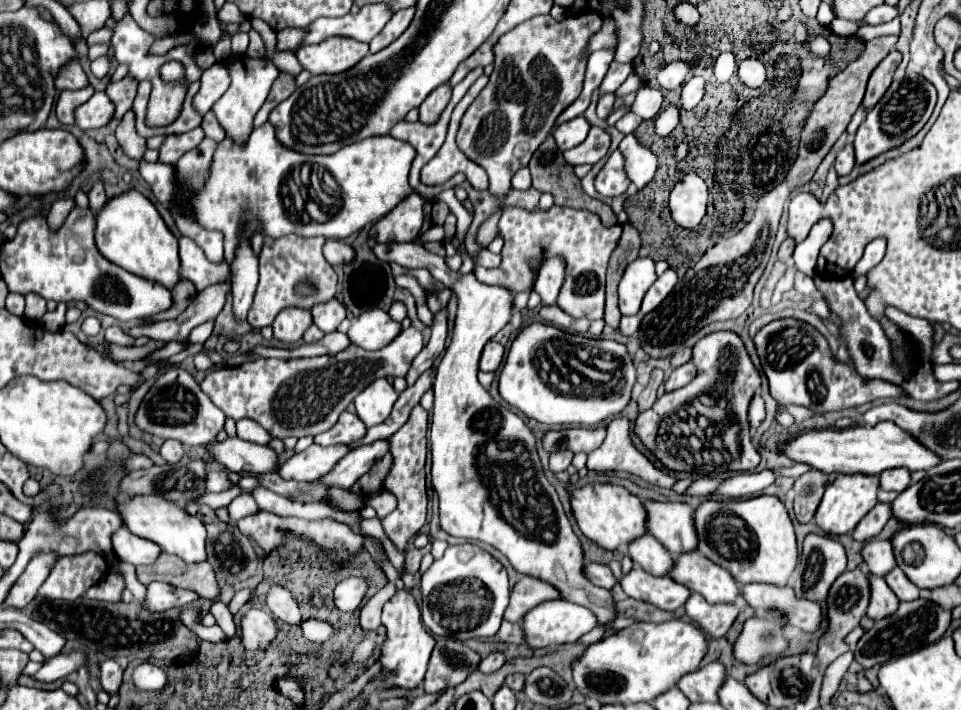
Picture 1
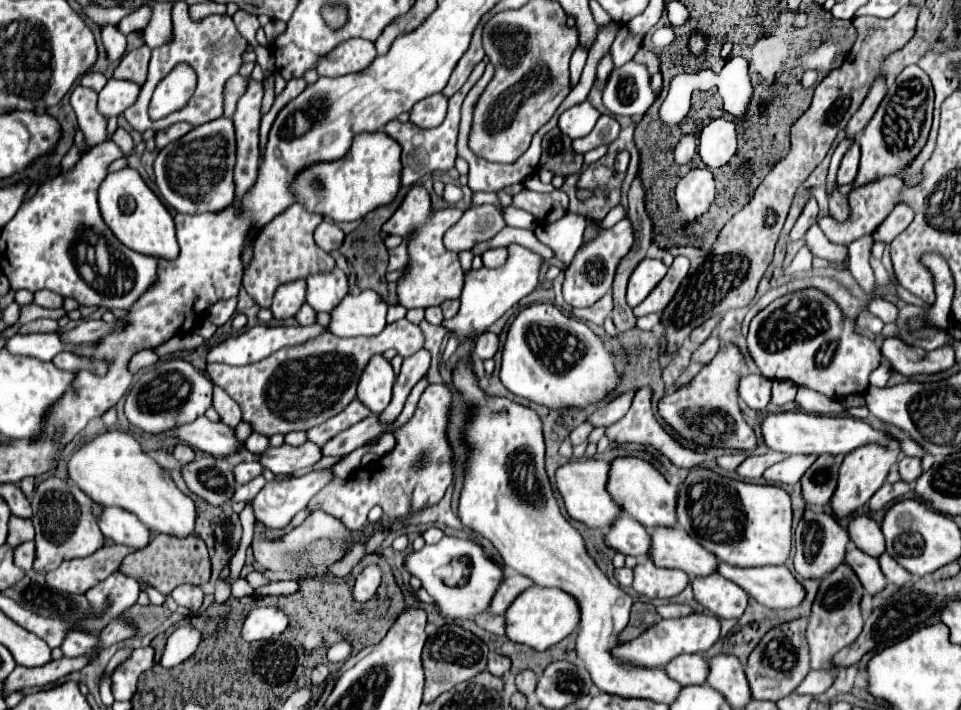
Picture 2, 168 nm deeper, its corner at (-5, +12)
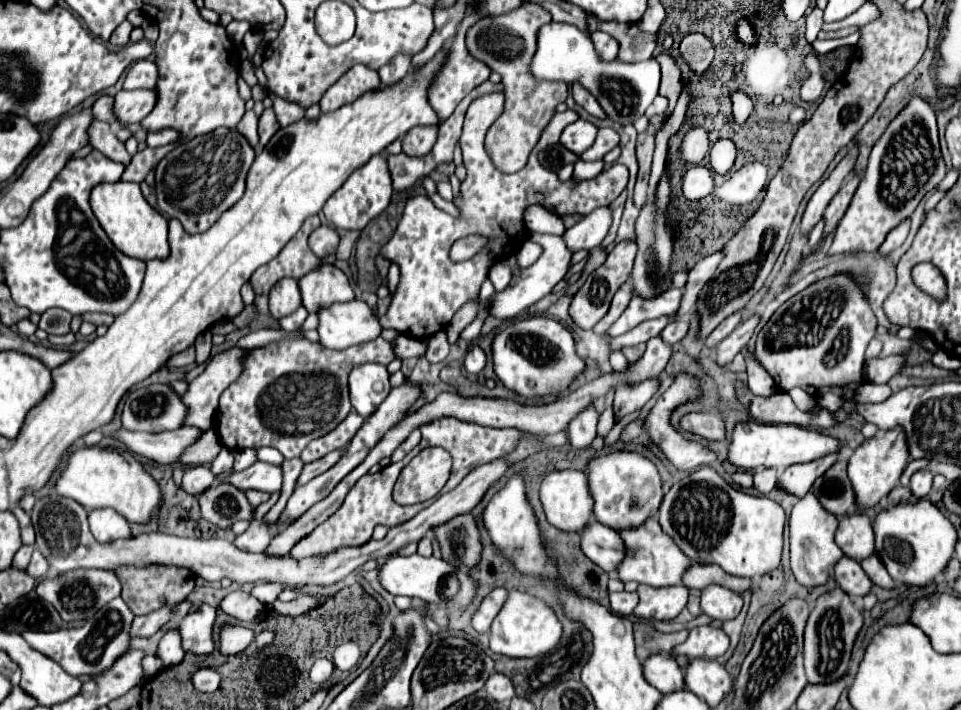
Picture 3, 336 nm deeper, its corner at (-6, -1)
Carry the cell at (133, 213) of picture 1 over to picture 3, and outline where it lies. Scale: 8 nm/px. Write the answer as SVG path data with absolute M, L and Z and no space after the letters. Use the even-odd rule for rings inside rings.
M100 183L90 193L90 207L116 249L128 257L138 257L142 261L168 257L168 221L148 205L138 183Z

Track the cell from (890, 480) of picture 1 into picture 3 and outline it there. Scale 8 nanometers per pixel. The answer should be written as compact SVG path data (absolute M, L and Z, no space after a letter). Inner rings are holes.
M920 469L920 471L916 471L914 475L912 475L912 479L910 479L910 489L912 489L912 493L914 493L914 497L918 497L918 495L922 495L922 497L926 497L928 495L928 491L930 491L930 487L932 487L932 471L930 469Z

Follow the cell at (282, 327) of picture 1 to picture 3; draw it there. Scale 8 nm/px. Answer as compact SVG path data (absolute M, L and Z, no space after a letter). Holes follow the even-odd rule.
M280 279L272 289L270 289L270 315L274 319L280 319L284 315L290 315L302 305L302 297L298 291L296 279Z

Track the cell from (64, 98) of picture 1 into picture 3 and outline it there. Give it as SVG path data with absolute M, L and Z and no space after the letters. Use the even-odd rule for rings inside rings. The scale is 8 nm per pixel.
M94 119L88 133L90 133L90 145L92 145L96 151L104 153L106 157L110 157L112 161L118 161L118 163L122 163L122 165L128 165L128 163L130 163L132 155L126 151L124 143L118 141L118 137L114 135L112 125Z

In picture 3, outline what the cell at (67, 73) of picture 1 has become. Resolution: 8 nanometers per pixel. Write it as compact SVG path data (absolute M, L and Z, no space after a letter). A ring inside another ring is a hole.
M102 95L96 103L94 103L94 107L92 107L92 111L94 111L94 117L98 119L98 121L106 121L106 123L116 123L116 115L114 115L114 97L110 97L110 95Z

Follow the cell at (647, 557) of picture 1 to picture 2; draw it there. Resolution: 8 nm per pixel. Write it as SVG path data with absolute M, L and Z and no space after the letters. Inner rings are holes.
M619 514L617 522L611 526L611 530L605 534L607 546L621 554L645 558L649 554L651 538L649 530L641 528L635 518L629 518L629 514Z

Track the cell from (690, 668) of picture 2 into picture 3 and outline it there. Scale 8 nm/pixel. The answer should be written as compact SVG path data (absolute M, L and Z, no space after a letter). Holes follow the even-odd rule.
M654 653L642 663L644 679L660 693L672 693L684 687L684 673L670 655Z

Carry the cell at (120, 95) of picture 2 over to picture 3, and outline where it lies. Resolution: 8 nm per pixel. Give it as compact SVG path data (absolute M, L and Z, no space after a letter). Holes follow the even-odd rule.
M134 89L134 91L120 91L116 95L114 113L122 125L140 123L156 105L156 91L154 89Z

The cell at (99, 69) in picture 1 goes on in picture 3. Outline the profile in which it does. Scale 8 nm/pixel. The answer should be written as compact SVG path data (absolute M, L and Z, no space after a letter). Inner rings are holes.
M130 21L120 23L120 25L114 29L114 33L112 33L112 37L110 37L110 43L116 45L116 47L124 47L124 45L128 45L128 41L130 41L130 31L132 31Z

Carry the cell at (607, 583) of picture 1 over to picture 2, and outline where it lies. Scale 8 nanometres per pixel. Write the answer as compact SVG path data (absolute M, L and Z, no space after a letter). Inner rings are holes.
M623 566L623 568L615 568L613 574L615 574L615 580L619 582L621 588L631 586L631 582L633 582L633 570L631 570L631 568L627 568L627 566Z

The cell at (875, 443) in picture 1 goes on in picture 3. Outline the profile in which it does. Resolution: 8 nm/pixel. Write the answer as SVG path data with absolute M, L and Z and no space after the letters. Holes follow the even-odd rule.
M746 421L734 425L734 431L728 439L728 461L742 471L754 471L758 467L774 467L778 471L784 471L790 465L820 459L822 455L834 453L840 447L842 447L840 441L836 441L834 437L798 425L770 425Z

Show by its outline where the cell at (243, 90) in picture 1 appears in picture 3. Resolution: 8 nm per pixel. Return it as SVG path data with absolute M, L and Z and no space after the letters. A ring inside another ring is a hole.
M246 111L236 129L250 141L252 147L258 147L258 117L254 115L254 111Z

